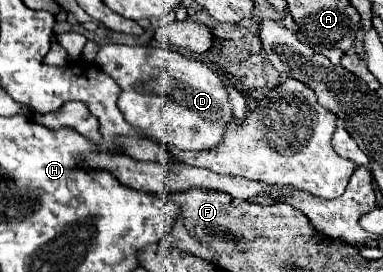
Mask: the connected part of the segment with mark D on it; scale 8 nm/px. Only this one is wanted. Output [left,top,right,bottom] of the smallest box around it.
[95,43,231,151]

